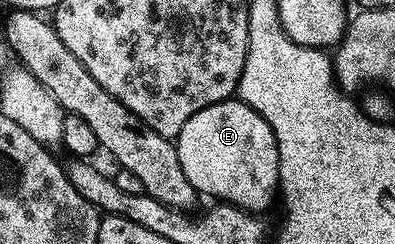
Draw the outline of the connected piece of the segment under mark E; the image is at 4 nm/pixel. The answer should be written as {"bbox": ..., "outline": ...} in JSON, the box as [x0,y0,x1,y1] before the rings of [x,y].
{"bbox":[174,98,280,209],"outline":[[[239,98],[212,101],[195,111],[182,125],[174,142],[178,161],[182,161],[182,170],[185,171],[189,181],[196,186],[197,192],[209,191],[210,194],[217,195],[217,200],[227,201],[229,204],[245,209],[268,207],[275,199],[277,202],[280,175],[275,133],[271,125],[255,109],[240,102]]]}

